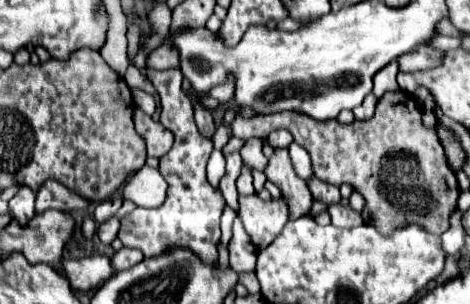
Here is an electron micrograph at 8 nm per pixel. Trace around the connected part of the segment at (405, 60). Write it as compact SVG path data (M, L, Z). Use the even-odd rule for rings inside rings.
M430 45L418 47L412 53L406 53L396 59L400 71L410 71L410 69L434 69L434 65L442 63L442 51L434 49Z

